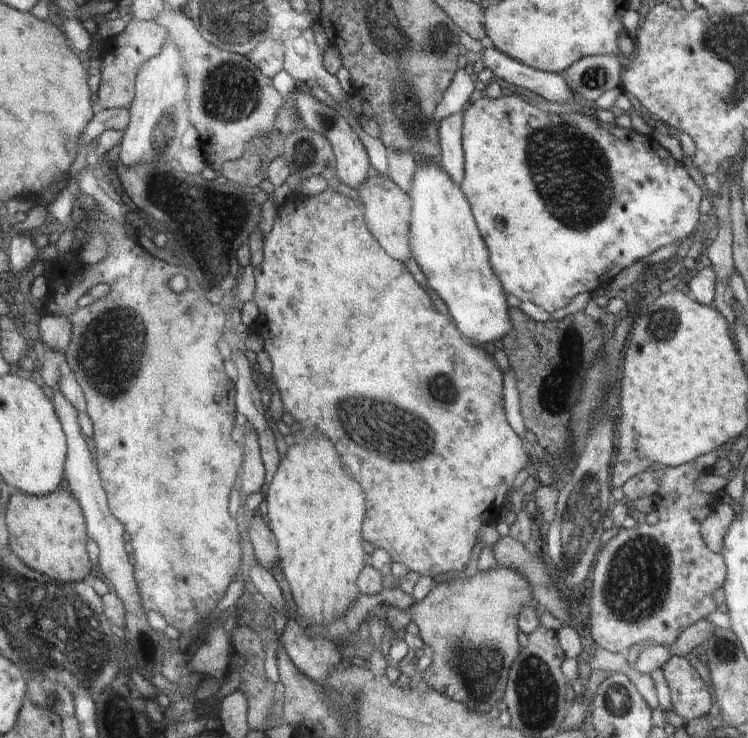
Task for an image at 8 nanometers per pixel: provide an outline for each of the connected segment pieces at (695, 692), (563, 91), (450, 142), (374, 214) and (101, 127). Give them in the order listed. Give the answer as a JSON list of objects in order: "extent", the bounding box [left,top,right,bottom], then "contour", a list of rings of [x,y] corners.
[{"extent":[662,655,715,722],"contour":[[[672,655],[662,666],[670,688],[672,710],[686,722],[715,712],[714,698],[685,657]]]},{"extent":[480,43,576,104],"contour":[[[486,43],[486,50],[480,56],[488,70],[491,70],[496,78],[502,78],[505,82],[522,86],[526,90],[532,90],[534,94],[542,96],[550,102],[560,104],[576,103],[576,95],[567,86],[560,73],[541,71],[506,56],[492,44]]]},{"extent":[437,113,465,187],"contour":[[[452,113],[439,124],[441,154],[437,161],[447,175],[460,187],[465,180],[465,153],[463,146],[464,120],[461,113]]]},{"extent":[358,174,413,262],"contour":[[[380,174],[370,177],[358,191],[360,200],[365,204],[366,220],[370,222],[370,228],[374,228],[374,236],[382,240],[382,248],[386,248],[386,252],[390,252],[390,256],[396,260],[406,262],[413,259],[410,236],[413,202],[409,194],[396,186],[389,176],[383,177]]]},{"extent":[80,108,129,147],"contour":[[[111,108],[96,111],[95,117],[90,121],[85,135],[80,140],[80,144],[91,147],[108,130],[124,131],[128,123],[129,109]]]}]

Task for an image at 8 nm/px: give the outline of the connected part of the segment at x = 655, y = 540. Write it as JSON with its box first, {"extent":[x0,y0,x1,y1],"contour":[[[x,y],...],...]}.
{"extent":[589,463,728,654],"contour":[[[684,463],[670,467],[661,477],[659,489],[654,496],[657,505],[658,523],[640,523],[631,529],[618,531],[597,555],[591,568],[592,590],[589,600],[589,625],[593,644],[610,652],[626,654],[632,647],[648,640],[661,642],[666,647],[680,638],[694,623],[706,620],[712,612],[724,610],[724,606],[714,603],[718,588],[725,587],[728,574],[721,552],[712,552],[701,535],[701,524],[714,510],[714,496],[697,489],[700,476],[696,465]]]}

